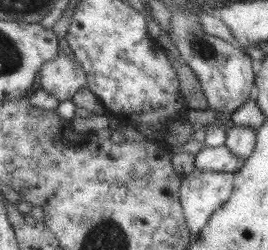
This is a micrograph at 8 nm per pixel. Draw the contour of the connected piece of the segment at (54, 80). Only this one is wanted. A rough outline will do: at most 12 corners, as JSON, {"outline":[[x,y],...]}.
{"outline":[[66,54],[47,62],[40,88],[60,101],[87,87],[82,64]]}

